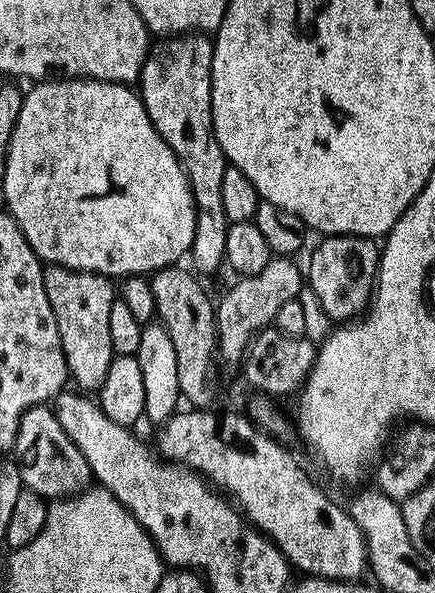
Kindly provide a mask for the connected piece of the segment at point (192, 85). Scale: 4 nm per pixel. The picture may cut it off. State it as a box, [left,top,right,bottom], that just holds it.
[139,32,230,274]

